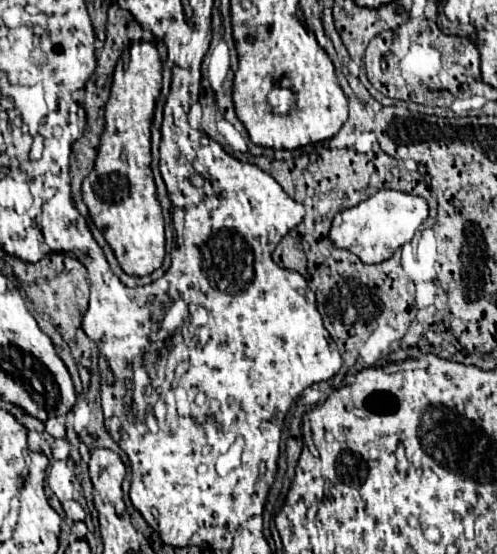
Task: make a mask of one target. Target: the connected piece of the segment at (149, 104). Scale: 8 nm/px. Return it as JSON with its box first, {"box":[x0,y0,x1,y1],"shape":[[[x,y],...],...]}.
{"box":[83,43,165,277],"shape":[[[135,43],[115,67],[111,97],[105,105],[105,133],[95,169],[83,181],[83,201],[103,231],[121,269],[145,277],[165,259],[165,221],[151,171],[151,121],[161,93],[161,57],[151,43]]]}

